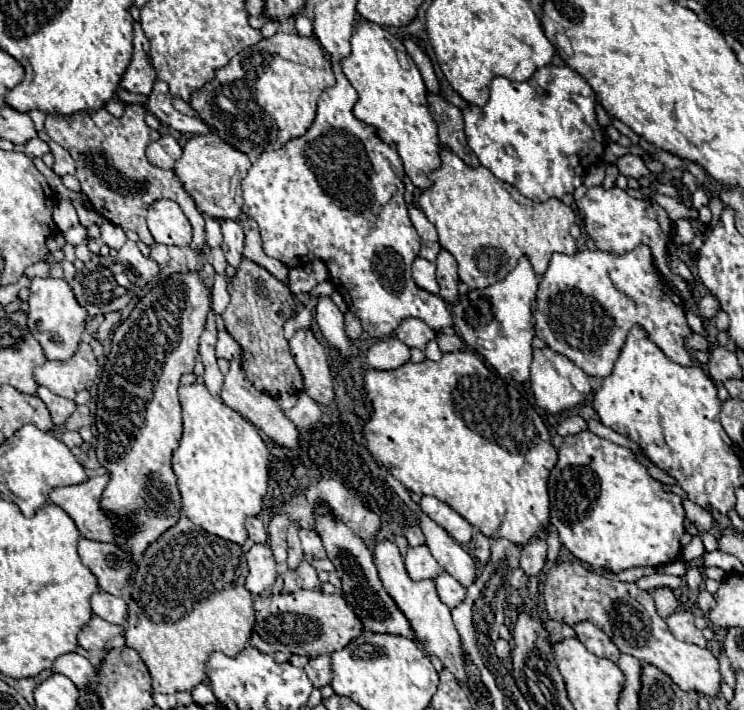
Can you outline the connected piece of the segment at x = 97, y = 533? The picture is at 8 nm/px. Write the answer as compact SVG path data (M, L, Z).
M102 474L102 476L90 478L88 482L82 482L76 486L54 488L50 492L50 502L60 506L76 522L80 534L84 538L98 540L98 542L116 542L118 538L128 538L132 534L130 526L126 524L126 518L118 518L100 506L100 498L102 498L102 492L104 492L104 486L108 484L108 480L110 480L110 474Z

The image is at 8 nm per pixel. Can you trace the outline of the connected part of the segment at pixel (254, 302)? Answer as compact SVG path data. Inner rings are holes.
M242 258L236 276L228 282L230 304L220 314L226 330L242 346L242 370L256 390L276 396L280 392L302 392L302 374L296 368L288 340L284 338L284 322L294 316L294 296L290 288L276 280L266 268Z

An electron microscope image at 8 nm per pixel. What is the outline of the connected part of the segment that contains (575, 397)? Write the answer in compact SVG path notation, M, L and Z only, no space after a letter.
M548 346L534 350L534 358L530 364L530 384L532 384L536 404L552 414L578 406L592 392L588 376L584 374L584 370L578 368L576 364L572 364L564 354L550 350Z

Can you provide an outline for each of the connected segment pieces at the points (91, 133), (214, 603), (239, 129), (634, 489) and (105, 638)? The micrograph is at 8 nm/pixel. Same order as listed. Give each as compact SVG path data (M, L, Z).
M128 104L122 118L114 118L106 108L96 112L82 110L70 116L50 114L44 130L74 158L76 178L98 214L124 230L136 232L146 246L154 246L154 238L146 226L146 210L158 198L170 198L184 206L184 212L194 212L194 250L200 250L206 244L202 212L196 208L194 198L184 190L174 170L162 170L148 162L146 148L160 138L160 132L152 130L144 118L146 108L142 104Z
M180 516L172 528L168 528L146 548L132 582L132 598L128 602L128 628L124 638L126 646L134 648L148 666L154 692L192 692L198 684L206 682L204 668L210 654L224 652L226 656L238 656L248 646L256 622L256 612L252 594L244 586L246 576L248 564L242 546L208 534L200 526L194 526L186 516Z
M278 32L272 38L262 38L258 44L248 46L238 52L226 66L214 70L214 78L202 88L194 90L190 106L196 110L198 118L208 124L224 142L244 152L248 158L258 158L262 152L278 150L288 140L306 134L316 116L318 96L336 84L332 68L314 38L304 38L298 34Z
M590 430L566 436L558 450L558 462L548 476L550 496L550 524L558 530L560 542L578 560L590 564L594 570L622 572L636 566L660 566L680 558L680 538L684 534L684 508L682 498L666 492L664 484L648 474L638 456L624 446L598 438Z
M92 616L92 620L80 630L78 644L86 650L104 650L112 638L122 636L122 634L124 634L122 626L110 624L102 620L100 616Z

